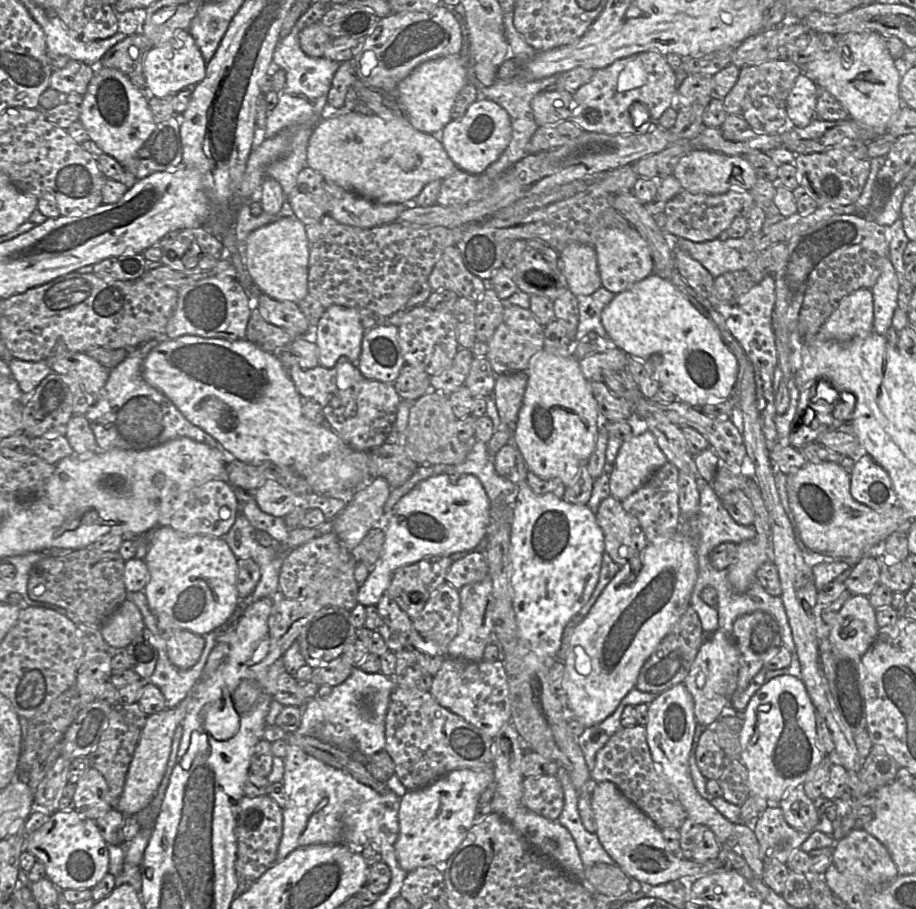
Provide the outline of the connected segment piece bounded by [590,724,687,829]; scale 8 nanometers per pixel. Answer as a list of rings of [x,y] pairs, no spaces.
[[[637,724],[633,727],[623,727],[616,732],[597,752],[590,776],[596,783],[609,781],[615,784],[659,829],[679,829],[687,818],[676,790],[658,772],[658,767],[653,762],[646,740],[645,726]]]

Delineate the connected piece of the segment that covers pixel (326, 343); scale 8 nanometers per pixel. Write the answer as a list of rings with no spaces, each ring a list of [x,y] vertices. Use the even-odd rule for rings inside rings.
[[[332,305],[325,309],[318,325],[307,335],[319,348],[319,365],[333,368],[341,358],[347,358],[355,366],[361,355],[364,328],[361,316],[354,308]]]

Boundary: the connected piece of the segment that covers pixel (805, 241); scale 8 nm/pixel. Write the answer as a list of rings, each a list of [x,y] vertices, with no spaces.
[[[840,214],[822,221],[804,234],[788,242],[788,253],[782,267],[774,274],[776,300],[772,315],[778,365],[783,372],[775,394],[776,414],[783,414],[789,406],[788,383],[794,382],[796,371],[801,365],[802,337],[817,335],[840,301],[860,288],[876,284],[883,266],[883,259],[889,257],[889,243],[886,240],[888,226],[880,225],[860,214]]]

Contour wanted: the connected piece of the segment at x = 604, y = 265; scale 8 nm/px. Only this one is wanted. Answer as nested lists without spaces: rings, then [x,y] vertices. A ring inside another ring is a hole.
[[[634,227],[620,230],[608,228],[593,246],[597,256],[601,285],[618,294],[654,272],[654,263],[647,242]]]

